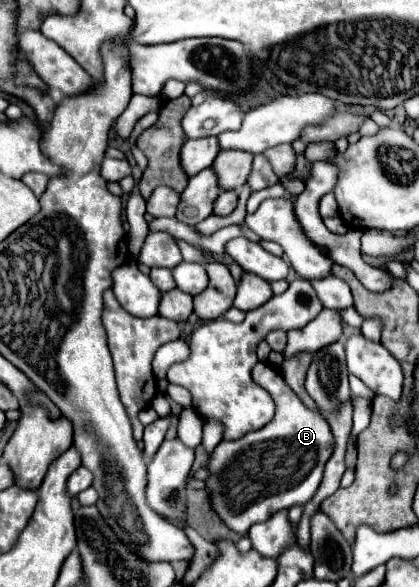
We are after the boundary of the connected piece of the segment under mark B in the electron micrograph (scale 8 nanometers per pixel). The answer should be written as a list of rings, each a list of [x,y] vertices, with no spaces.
[[[259,362],[251,376],[271,394],[275,418],[261,430],[249,432],[239,440],[221,440],[205,464],[209,470],[205,490],[209,492],[211,508],[239,536],[245,536],[253,524],[269,520],[279,510],[309,502],[321,484],[325,462],[333,452],[333,436],[327,420],[319,412],[309,410],[293,394],[285,380],[281,380],[279,370],[267,366],[267,362]]]

